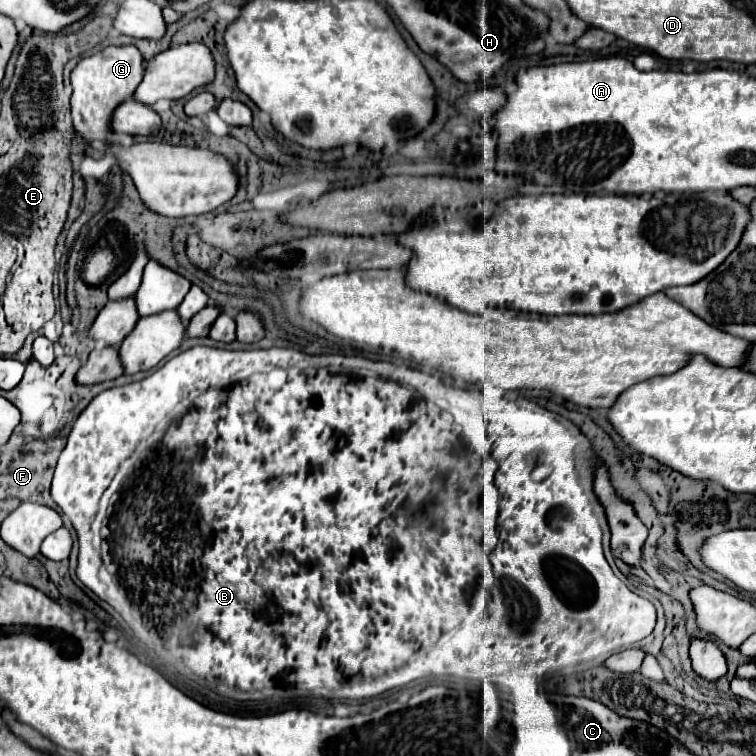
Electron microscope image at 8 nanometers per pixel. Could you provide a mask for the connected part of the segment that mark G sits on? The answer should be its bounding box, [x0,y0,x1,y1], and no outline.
[70,45,144,141]

